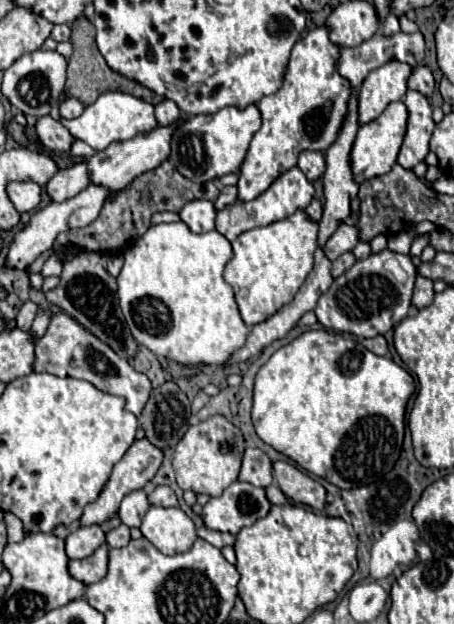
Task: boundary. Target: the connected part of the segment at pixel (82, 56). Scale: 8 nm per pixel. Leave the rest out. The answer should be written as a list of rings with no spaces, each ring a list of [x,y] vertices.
[[[79,16],[71,24],[71,44],[73,44],[73,54],[67,66],[67,96],[75,96],[87,106],[89,102],[97,100],[99,94],[103,94],[105,90],[125,90],[125,76],[113,72],[107,66],[105,58],[95,46],[95,26],[85,16]]]

